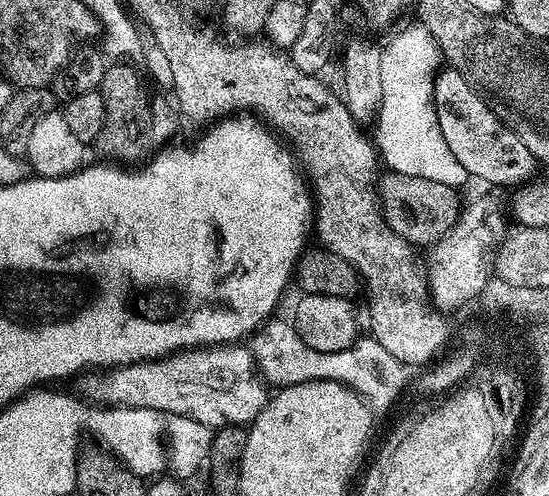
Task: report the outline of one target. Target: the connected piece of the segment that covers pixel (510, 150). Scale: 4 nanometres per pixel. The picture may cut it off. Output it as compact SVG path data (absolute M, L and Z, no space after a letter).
M448 70L444 76L444 88L433 87L432 98L442 138L465 174L471 179L473 176L476 180L485 180L488 184L501 184L504 188L515 189L525 183L523 180L528 172L529 161L520 160L520 145L503 122L488 109L483 98L462 77Z

